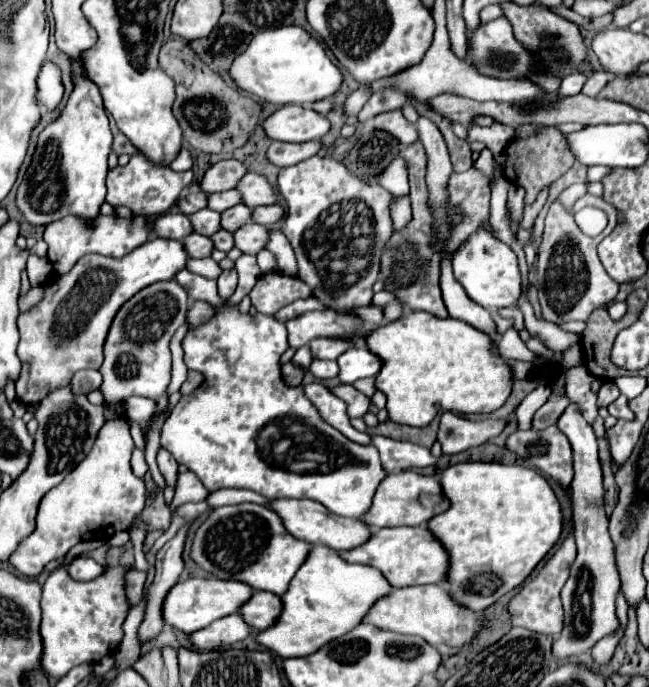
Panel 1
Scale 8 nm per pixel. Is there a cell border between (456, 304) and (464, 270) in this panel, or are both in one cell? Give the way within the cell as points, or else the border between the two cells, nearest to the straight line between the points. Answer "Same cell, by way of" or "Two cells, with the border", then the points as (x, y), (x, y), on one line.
Two cells, with the border (451, 260), (452, 269), (458, 283), (461, 283), (461, 286), (465, 288), (471, 300), (474, 300), (477, 304), (484, 306), (490, 311)

